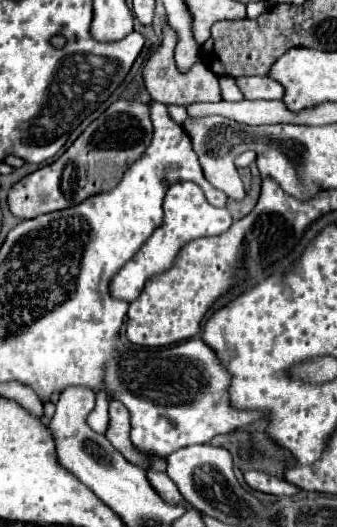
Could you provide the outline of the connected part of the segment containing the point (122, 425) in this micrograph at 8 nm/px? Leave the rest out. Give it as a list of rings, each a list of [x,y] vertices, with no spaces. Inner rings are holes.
[[[110,401],[110,423],[106,429],[106,439],[124,455],[126,461],[140,465],[140,469],[144,471],[150,469],[152,459],[148,455],[142,455],[130,441],[130,415],[128,409],[118,401]]]

